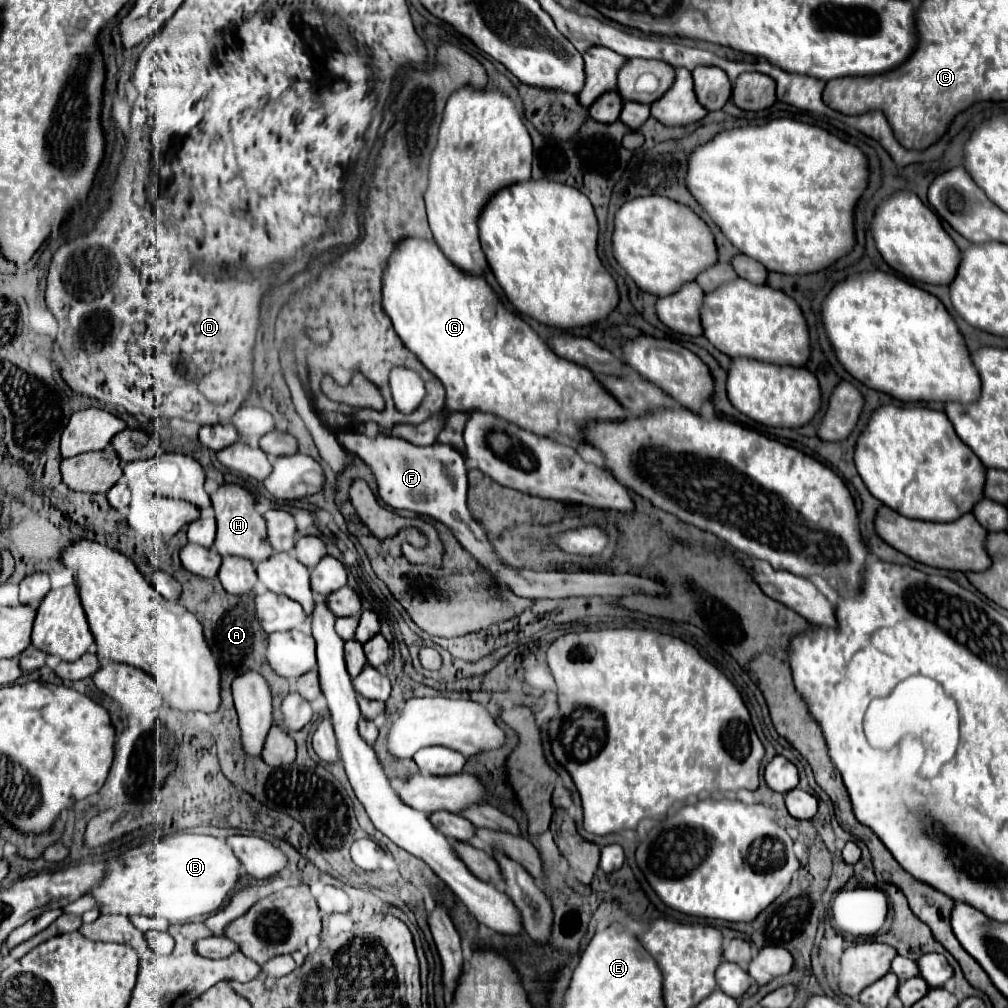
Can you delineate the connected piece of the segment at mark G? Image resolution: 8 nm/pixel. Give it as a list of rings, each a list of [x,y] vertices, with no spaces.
[[[404,237],[394,245],[382,273],[382,307],[404,347],[408,347],[428,367],[428,371],[432,371],[444,383],[446,405],[442,413],[428,417],[426,423],[414,427],[406,425],[386,431],[376,423],[366,423],[366,435],[386,433],[404,437],[412,445],[432,445],[438,441],[438,435],[444,429],[446,417],[450,413],[468,413],[474,407],[478,407],[480,411],[490,411],[502,419],[510,419],[510,423],[518,423],[518,427],[526,431],[538,435],[558,431],[576,441],[584,441],[580,427],[586,421],[594,423],[594,419],[624,419],[622,407],[618,407],[614,399],[604,395],[592,371],[554,355],[546,341],[542,341],[520,315],[504,309],[504,305],[498,301],[498,295],[482,275],[472,275],[456,267],[442,253],[434,239],[426,241],[418,237]]]

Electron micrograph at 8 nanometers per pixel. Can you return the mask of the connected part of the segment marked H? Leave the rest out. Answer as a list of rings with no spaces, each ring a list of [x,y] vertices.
[[[222,485],[216,493],[212,493],[212,507],[216,511],[216,523],[218,523],[214,547],[222,557],[236,555],[258,565],[260,561],[266,561],[274,553],[270,543],[266,541],[266,523],[262,515],[256,513],[254,497],[246,489],[238,485]]]

